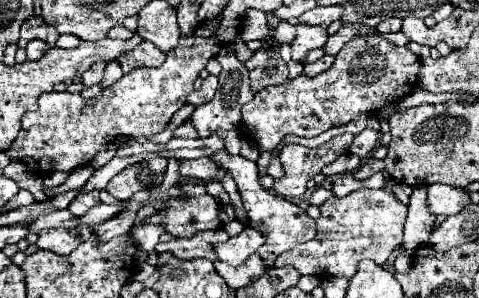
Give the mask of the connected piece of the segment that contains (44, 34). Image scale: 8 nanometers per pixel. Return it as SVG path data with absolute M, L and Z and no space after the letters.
M32 16L32 18L28 18L28 20L22 24L18 46L20 46L20 48L26 48L26 44L28 44L30 40L42 40L42 42L46 42L50 48L54 48L58 36L60 36L60 34L54 30L54 26L48 26L42 16Z

